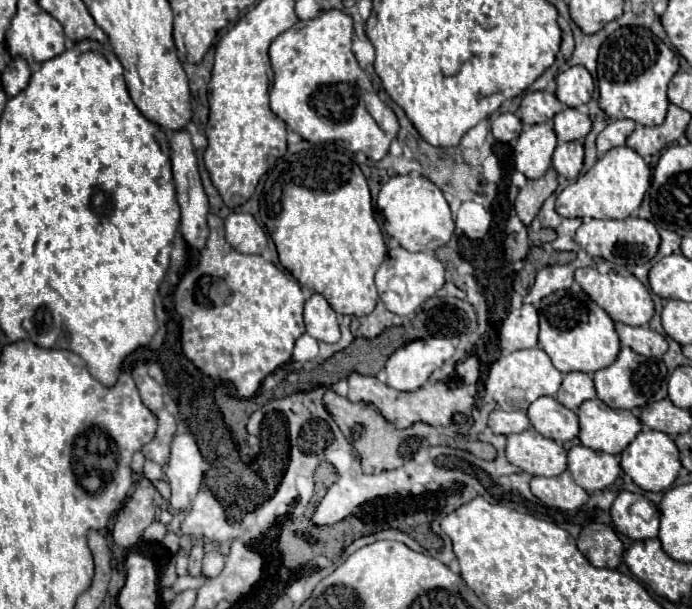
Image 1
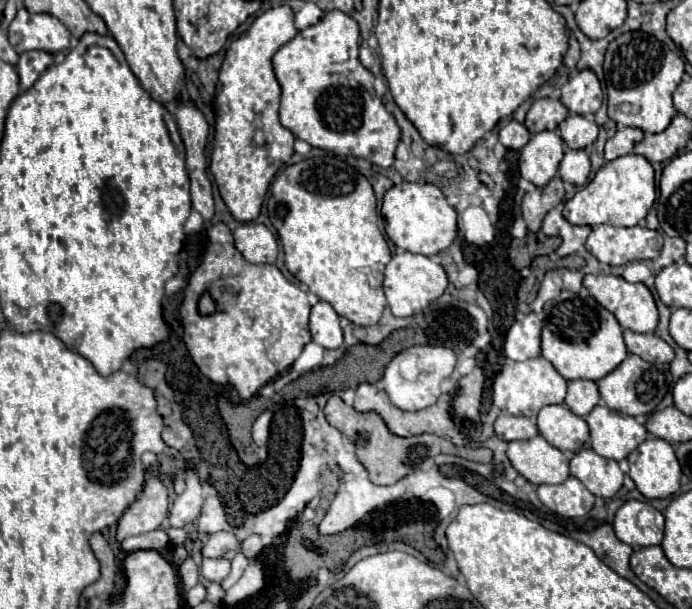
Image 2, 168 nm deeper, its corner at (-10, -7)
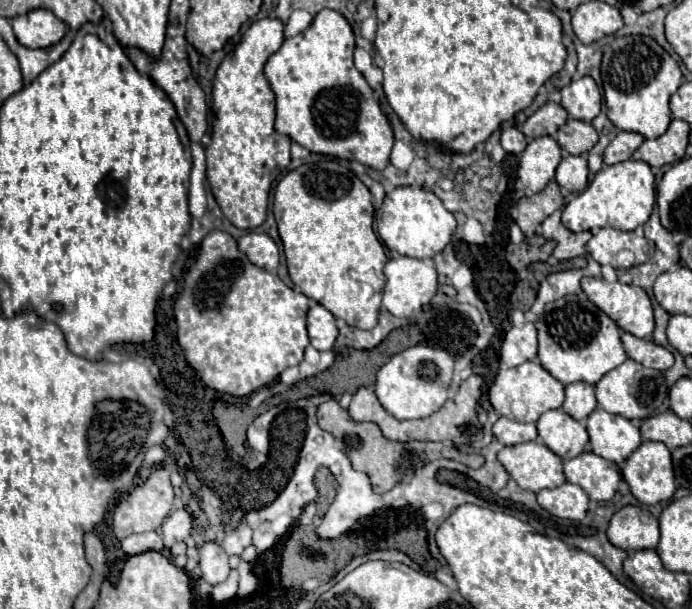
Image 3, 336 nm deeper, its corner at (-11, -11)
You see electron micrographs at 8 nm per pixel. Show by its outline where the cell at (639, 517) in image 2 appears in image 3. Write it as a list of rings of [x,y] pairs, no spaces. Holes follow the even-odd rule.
[[[626,505],[614,513],[606,529],[608,541],[624,551],[654,549],[660,539],[658,519],[636,505]]]

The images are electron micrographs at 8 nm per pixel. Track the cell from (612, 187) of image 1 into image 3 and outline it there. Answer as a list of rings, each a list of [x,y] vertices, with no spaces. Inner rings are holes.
[[[628,159],[624,163],[616,163],[616,165],[604,165],[592,179],[592,183],[578,195],[574,197],[562,211],[562,223],[564,227],[568,227],[570,231],[578,233],[578,231],[590,231],[590,229],[600,229],[600,227],[614,227],[618,231],[634,231],[638,225],[644,225],[654,209],[656,203],[656,183],[654,183],[654,175],[650,171],[650,165],[644,161],[634,161]]]

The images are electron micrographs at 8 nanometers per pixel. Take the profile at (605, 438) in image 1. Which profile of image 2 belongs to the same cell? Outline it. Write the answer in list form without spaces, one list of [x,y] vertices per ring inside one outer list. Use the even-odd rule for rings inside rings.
[[[597,405],[587,415],[591,431],[591,447],[607,459],[627,459],[627,455],[647,439],[647,429],[635,417],[617,413],[605,405]]]

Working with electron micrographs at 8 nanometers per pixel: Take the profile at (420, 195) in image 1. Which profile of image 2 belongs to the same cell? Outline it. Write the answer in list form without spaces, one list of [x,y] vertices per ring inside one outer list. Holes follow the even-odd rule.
[[[403,181],[391,187],[383,197],[381,213],[385,217],[385,231],[395,247],[401,247],[419,255],[437,255],[445,251],[457,237],[457,213],[447,203],[439,187],[431,183],[409,183]]]

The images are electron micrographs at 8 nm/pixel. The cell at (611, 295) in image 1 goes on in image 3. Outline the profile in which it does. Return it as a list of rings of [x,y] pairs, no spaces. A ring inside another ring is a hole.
[[[584,277],[582,281],[582,291],[588,295],[588,299],[602,309],[612,321],[616,321],[616,325],[636,337],[650,337],[654,331],[654,315],[652,315],[652,303],[650,297],[646,295],[646,291],[642,287],[636,285],[624,285],[624,283],[608,283],[604,279],[596,279],[596,277]]]

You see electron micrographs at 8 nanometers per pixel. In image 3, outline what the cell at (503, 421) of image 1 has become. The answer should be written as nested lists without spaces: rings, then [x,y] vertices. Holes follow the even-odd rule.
[[[500,417],[492,427],[494,437],[502,445],[518,445],[526,441],[534,441],[538,438],[538,421],[532,423],[520,423],[508,417]]]

